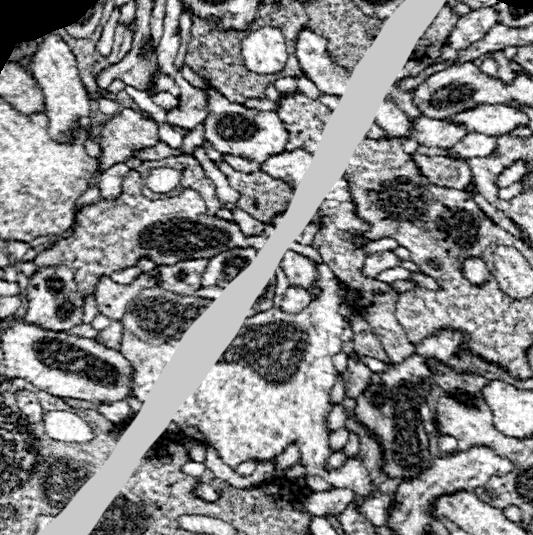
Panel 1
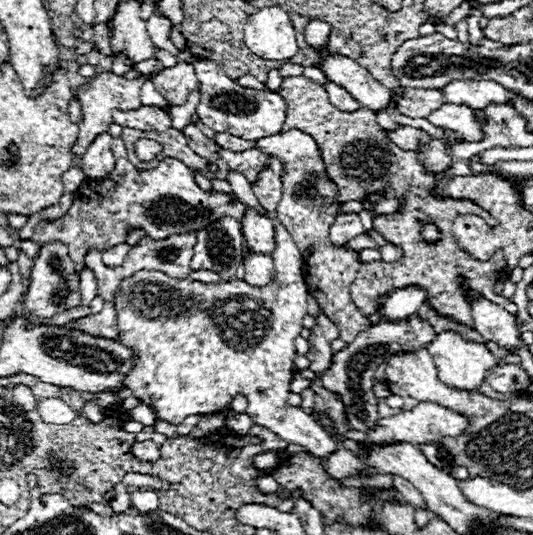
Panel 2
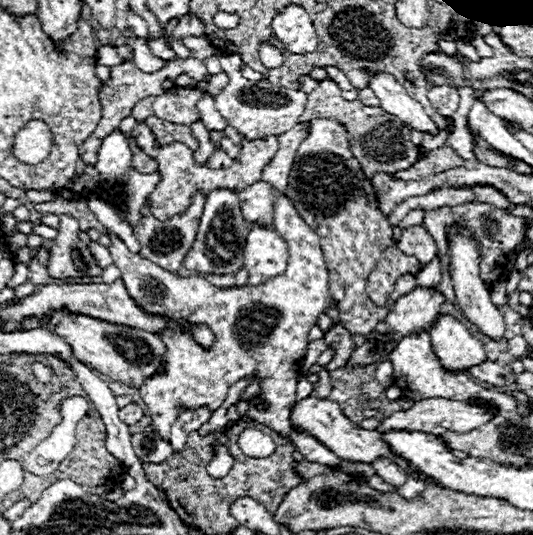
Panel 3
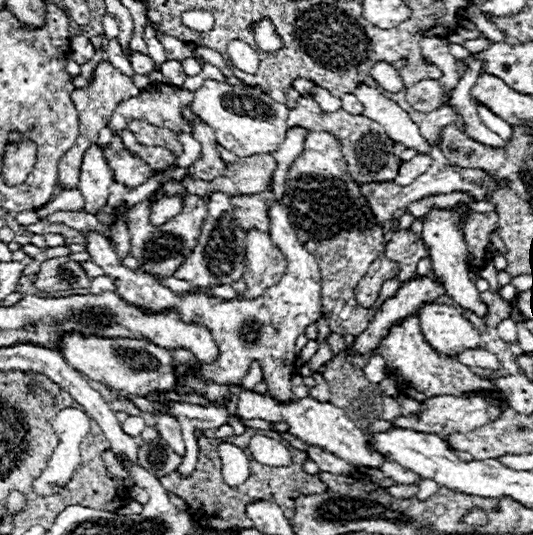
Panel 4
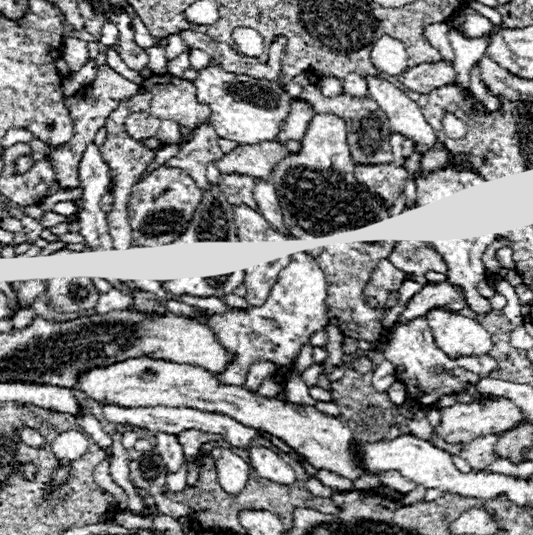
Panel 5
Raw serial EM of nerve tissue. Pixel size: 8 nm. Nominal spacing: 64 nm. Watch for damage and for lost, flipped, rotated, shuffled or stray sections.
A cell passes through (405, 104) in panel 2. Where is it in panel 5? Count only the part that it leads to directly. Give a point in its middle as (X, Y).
(422, 79)

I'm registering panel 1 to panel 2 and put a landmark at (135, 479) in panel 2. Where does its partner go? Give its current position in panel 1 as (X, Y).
(192, 524)

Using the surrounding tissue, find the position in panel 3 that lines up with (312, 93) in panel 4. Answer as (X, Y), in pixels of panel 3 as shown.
(335, 85)

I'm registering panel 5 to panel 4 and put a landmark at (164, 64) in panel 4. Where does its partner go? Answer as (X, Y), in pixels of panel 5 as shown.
(163, 61)

